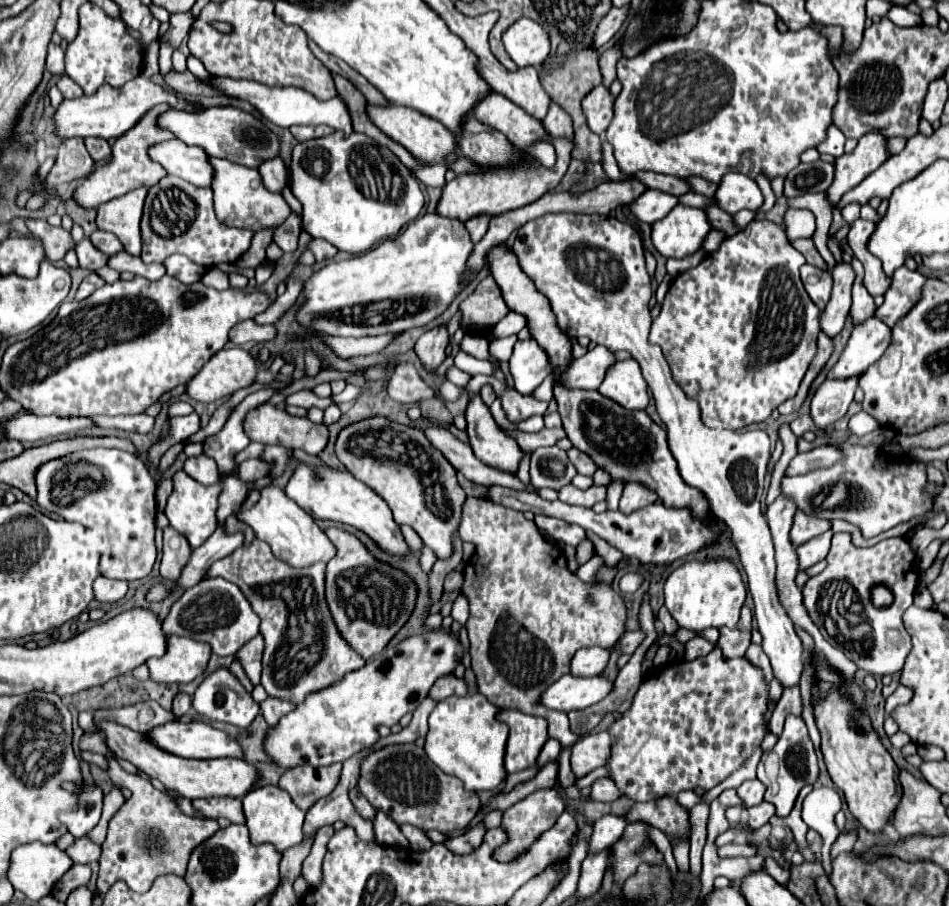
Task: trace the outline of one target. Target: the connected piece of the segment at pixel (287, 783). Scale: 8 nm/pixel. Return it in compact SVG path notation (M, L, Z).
M310 764L290 768L280 778L280 788L286 790L292 800L306 812L318 798L330 794L340 780L342 764L330 764L324 768L314 768Z

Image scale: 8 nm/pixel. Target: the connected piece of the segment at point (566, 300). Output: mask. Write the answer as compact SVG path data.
M556 212L526 222L518 230L512 248L520 260L520 268L532 278L538 292L550 300L558 326L568 336L588 336L592 342L614 352L628 352L640 364L644 380L656 400L658 414L666 424L668 446L678 462L682 480L704 494L710 512L726 524L740 552L740 562L748 574L748 590L756 604L754 616L764 638L762 648L772 662L774 676L782 686L796 686L804 670L802 642L798 640L794 622L778 600L778 588L774 588L774 544L760 508L770 458L770 438L764 430L734 432L706 428L700 420L698 402L690 400L678 388L664 354L648 342L652 326L648 306L652 286L638 232L630 224L604 214Z

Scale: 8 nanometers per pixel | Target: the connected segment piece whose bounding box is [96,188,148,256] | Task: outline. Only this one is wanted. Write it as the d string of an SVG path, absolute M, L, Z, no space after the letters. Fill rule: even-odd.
M136 188L120 198L114 198L98 206L98 228L118 236L118 240L124 244L124 250L132 256L140 256L142 250L140 216L146 192L146 188Z

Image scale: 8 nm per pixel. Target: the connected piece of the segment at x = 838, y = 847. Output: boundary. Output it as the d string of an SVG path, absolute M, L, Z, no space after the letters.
M850 832L850 834L840 834L838 840L834 842L832 846L832 856L838 856L842 852L852 852L856 846L856 834Z

